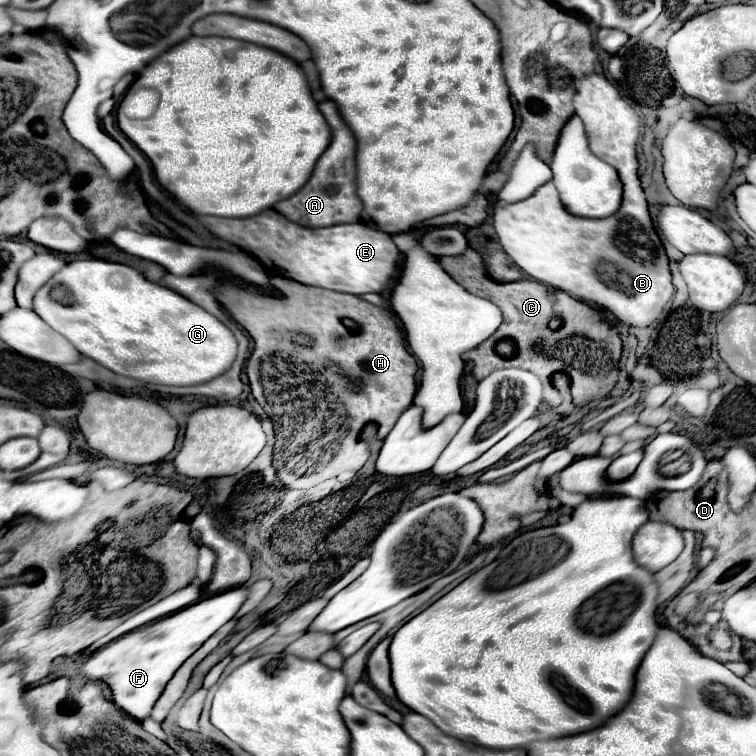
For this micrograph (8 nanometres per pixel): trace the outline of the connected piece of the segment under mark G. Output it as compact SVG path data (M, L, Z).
M100 258L68 262L34 296L34 312L96 362L98 340L104 342L108 356L114 356L104 364L108 370L148 384L204 384L224 374L236 358L238 342L218 318L174 290L148 282L134 268Z

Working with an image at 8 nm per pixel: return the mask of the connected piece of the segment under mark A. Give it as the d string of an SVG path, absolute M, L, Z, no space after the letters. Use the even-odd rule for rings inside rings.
M332 100L320 102L318 108L332 128L332 142L328 150L316 162L316 168L310 180L290 198L276 202L274 208L282 216L286 216L290 222L308 226L308 228L358 222L360 212L362 212L362 202L356 196L356 138L352 130L348 128L348 124L340 118L340 112L336 110L336 104Z

